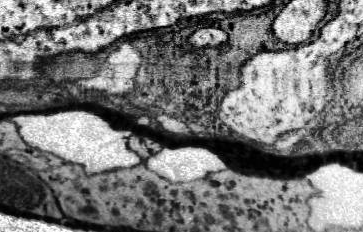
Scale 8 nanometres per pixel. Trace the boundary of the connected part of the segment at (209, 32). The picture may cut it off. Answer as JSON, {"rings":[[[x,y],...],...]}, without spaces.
{"rings":[[[203,27],[189,37],[189,43],[191,47],[219,47],[225,43],[225,31],[217,27]]]}

